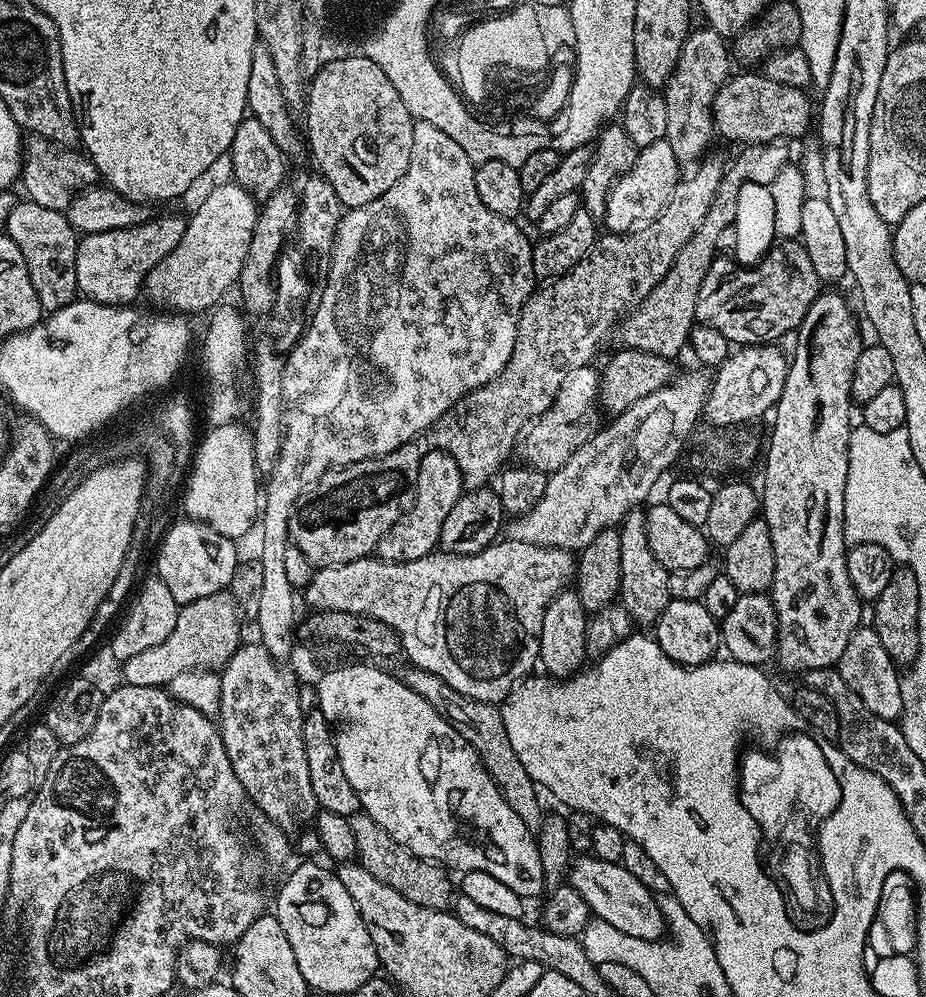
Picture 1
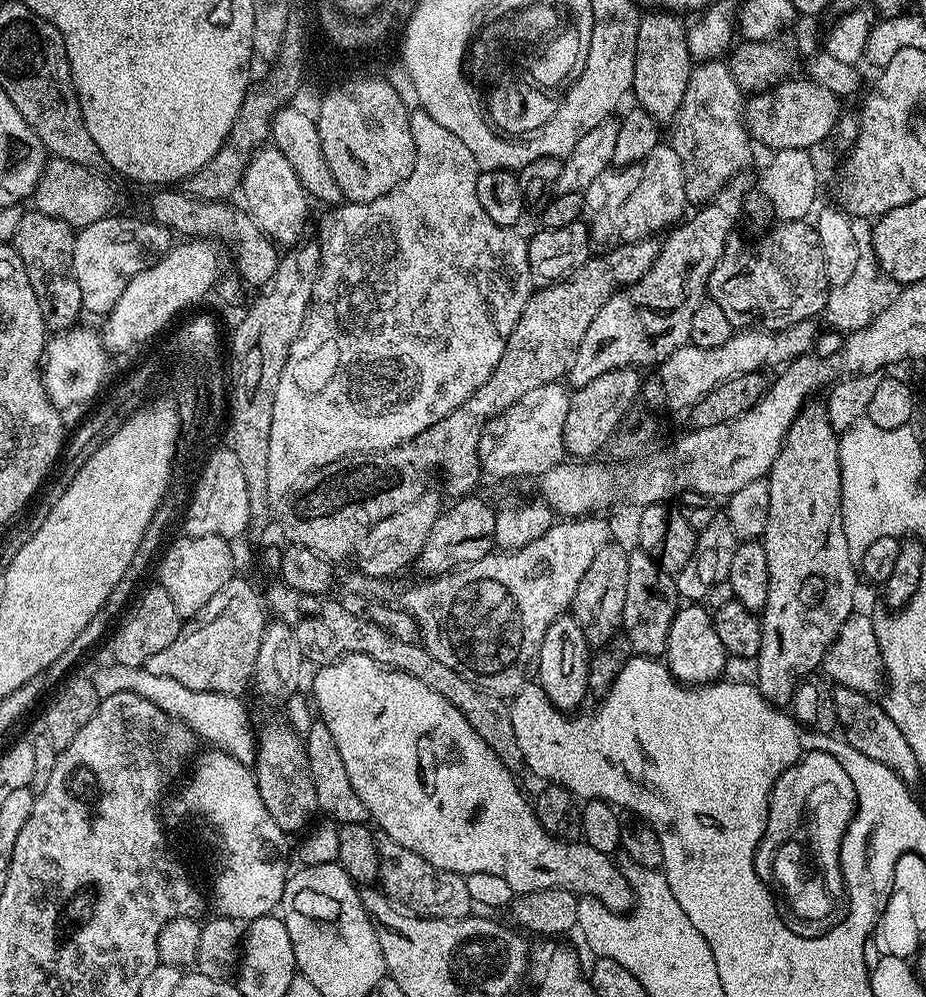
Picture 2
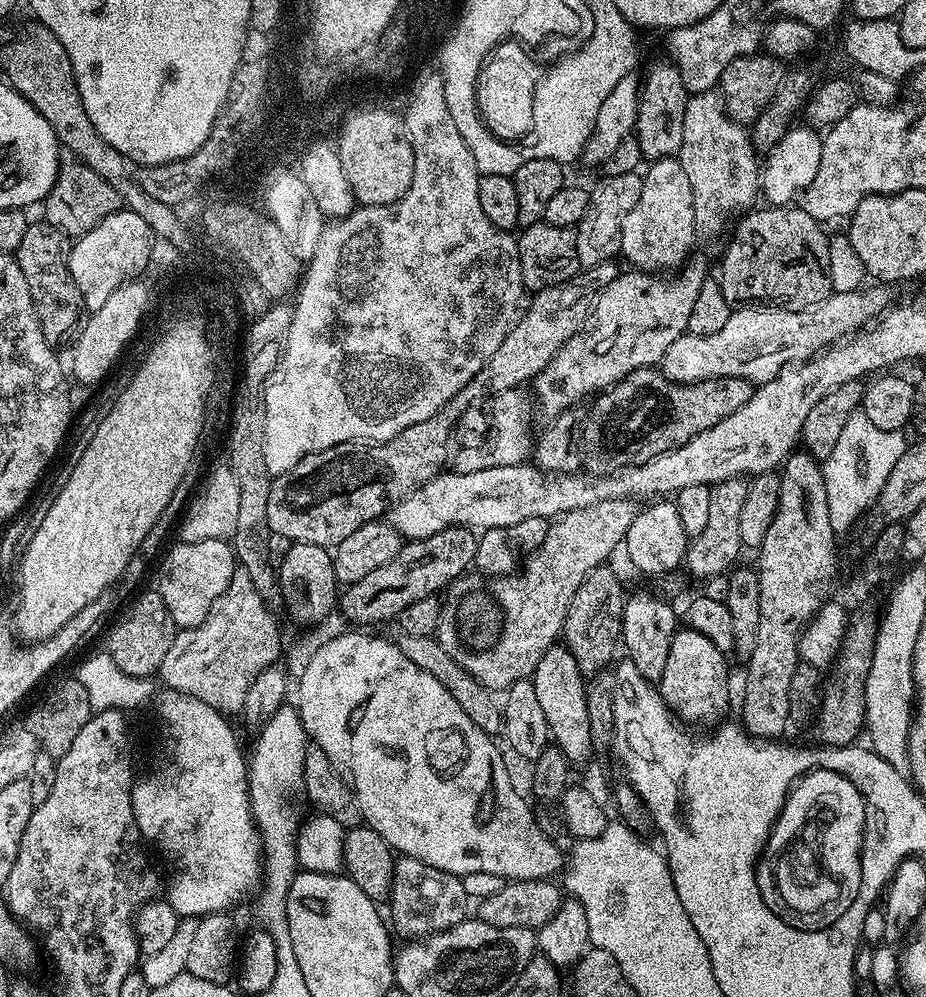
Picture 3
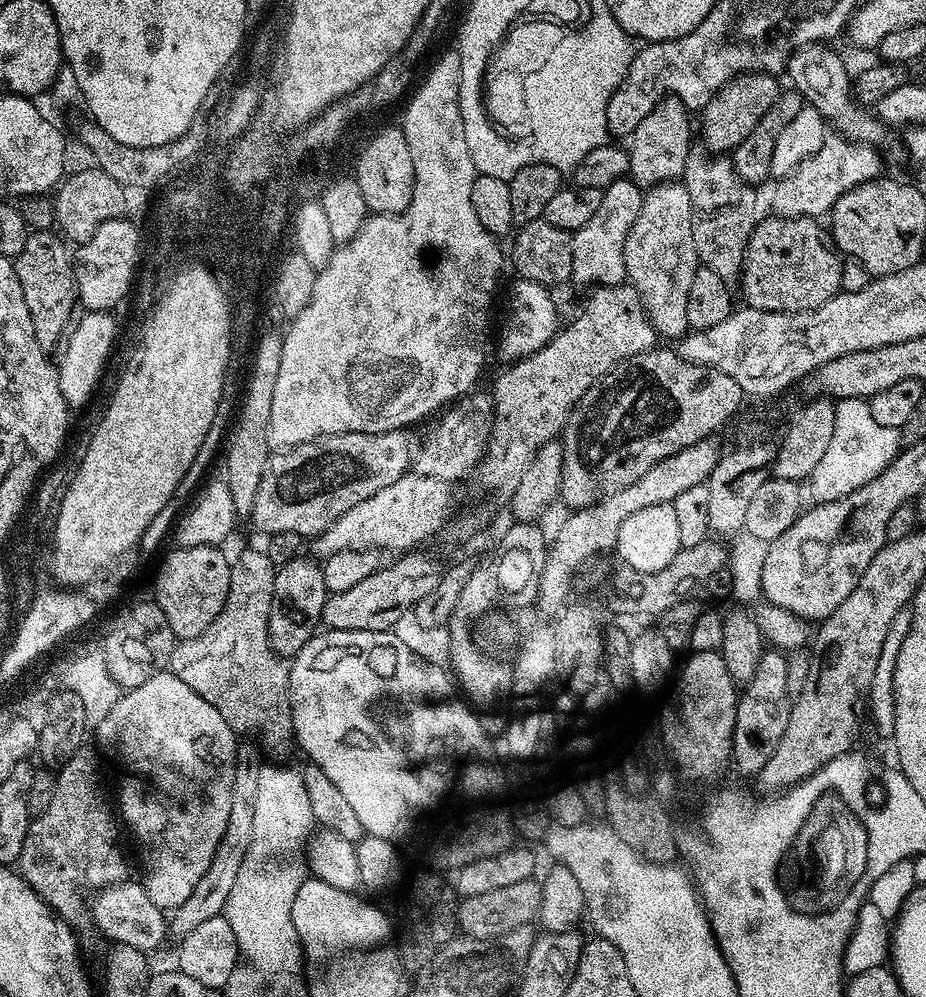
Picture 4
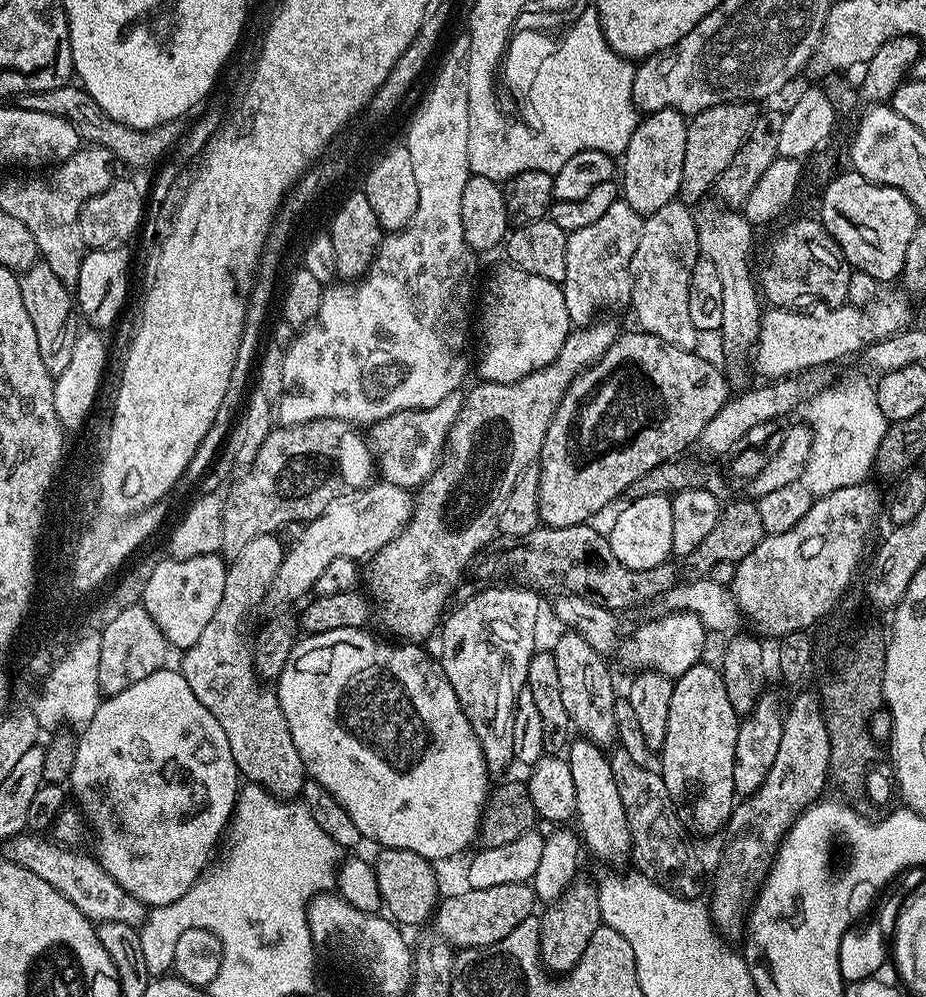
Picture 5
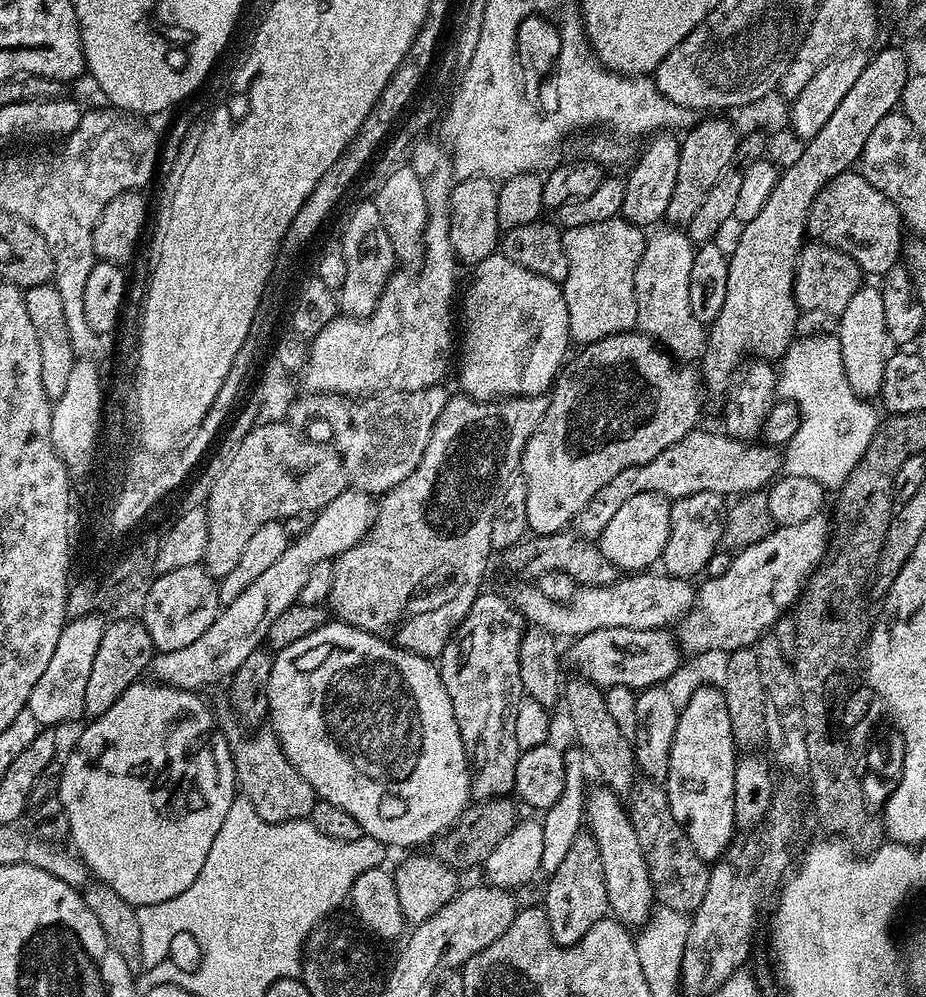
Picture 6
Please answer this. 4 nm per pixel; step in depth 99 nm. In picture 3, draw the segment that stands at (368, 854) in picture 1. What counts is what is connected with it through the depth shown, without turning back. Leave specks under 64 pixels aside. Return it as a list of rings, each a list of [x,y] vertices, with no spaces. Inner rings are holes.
[[[400,856],[394,866],[391,904],[391,927],[395,931],[397,928],[404,938],[423,938],[461,924],[469,915],[470,897],[466,894],[461,877],[434,866],[426,866],[426,862],[418,862],[418,858]]]

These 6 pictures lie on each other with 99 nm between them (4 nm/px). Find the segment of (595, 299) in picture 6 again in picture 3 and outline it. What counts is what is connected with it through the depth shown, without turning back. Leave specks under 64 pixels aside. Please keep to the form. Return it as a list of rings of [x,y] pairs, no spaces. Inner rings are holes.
[[[639,171],[617,176],[604,176],[596,185],[591,185],[588,198],[588,209],[582,222],[574,231],[578,238],[578,258],[581,269],[593,268],[603,260],[615,261],[620,256],[622,242],[622,222],[630,210],[634,210],[634,202],[638,202],[638,194],[642,194],[643,175]]]

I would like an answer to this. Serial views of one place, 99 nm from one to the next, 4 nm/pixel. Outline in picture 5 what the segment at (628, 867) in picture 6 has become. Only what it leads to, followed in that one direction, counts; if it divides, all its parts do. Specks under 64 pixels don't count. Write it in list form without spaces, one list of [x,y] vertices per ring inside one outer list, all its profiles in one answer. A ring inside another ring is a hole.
[[[583,738],[573,739],[567,746],[566,759],[576,787],[574,824],[587,851],[589,848],[598,859],[608,864],[620,864],[629,859],[632,839],[626,822],[626,810],[618,794],[618,782],[614,782],[611,759],[606,754],[604,756],[603,752],[599,745]]]

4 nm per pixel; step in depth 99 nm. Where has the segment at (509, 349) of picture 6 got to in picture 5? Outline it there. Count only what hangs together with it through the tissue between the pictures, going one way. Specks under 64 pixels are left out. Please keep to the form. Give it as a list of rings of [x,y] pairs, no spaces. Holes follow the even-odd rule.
[[[503,266],[488,280],[488,285],[484,288],[484,301],[478,304],[478,320],[480,316],[480,377],[481,381],[489,384],[513,384],[522,378],[526,378],[535,372],[541,372],[547,364],[554,362],[554,358],[558,358],[558,350],[562,350],[562,346],[566,342],[569,332],[573,331],[573,324],[570,322],[570,314],[566,314],[566,298],[561,285],[550,282],[546,278],[538,278],[538,274],[526,274],[526,270],[514,268],[511,266]]]

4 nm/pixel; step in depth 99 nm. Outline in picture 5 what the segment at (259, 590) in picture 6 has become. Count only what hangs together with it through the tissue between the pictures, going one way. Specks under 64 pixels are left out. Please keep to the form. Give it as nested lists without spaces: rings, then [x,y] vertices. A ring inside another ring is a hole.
[[[385,482],[376,483],[334,501],[318,518],[304,524],[302,538],[291,541],[285,551],[282,566],[267,595],[269,601],[276,604],[303,601],[303,596],[315,589],[318,578],[322,578],[322,570],[326,570],[334,558],[350,558],[357,562],[371,558],[408,525],[408,519],[412,517],[413,493]]]

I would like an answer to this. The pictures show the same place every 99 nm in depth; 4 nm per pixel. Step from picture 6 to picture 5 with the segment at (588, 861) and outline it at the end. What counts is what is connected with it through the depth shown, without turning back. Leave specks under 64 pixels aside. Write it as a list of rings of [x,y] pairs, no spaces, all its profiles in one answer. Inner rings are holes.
[[[577,878],[547,910],[549,912],[540,920],[540,962],[549,973],[567,974],[582,958],[586,946],[590,946],[594,930],[602,926],[598,887],[595,883]]]

